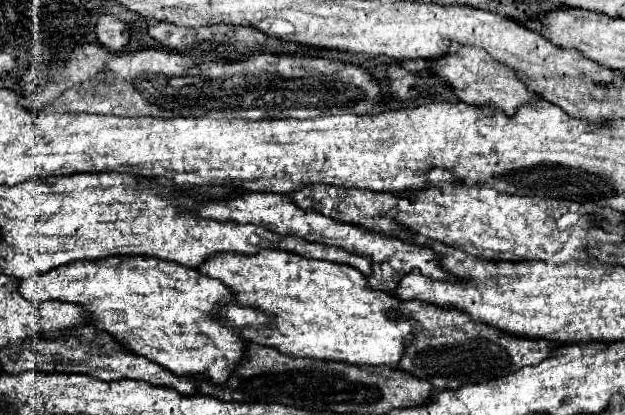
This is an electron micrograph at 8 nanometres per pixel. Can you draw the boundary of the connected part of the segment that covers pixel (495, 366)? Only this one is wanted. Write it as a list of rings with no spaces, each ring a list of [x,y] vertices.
[[[400,300],[400,314],[416,318],[420,322],[420,334],[408,342],[398,370],[430,382],[436,390],[456,390],[456,386],[502,378],[524,366],[540,364],[560,346],[560,342],[544,342],[540,338],[516,338],[514,334],[504,334],[494,326],[484,326],[484,322],[468,318],[460,310],[444,310],[444,306],[430,306],[420,300]]]

